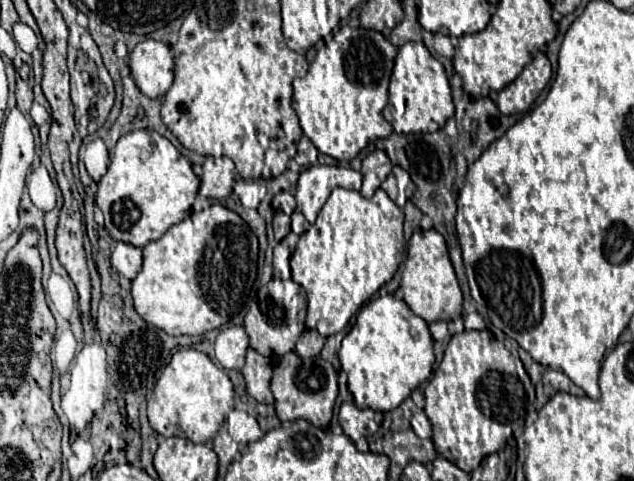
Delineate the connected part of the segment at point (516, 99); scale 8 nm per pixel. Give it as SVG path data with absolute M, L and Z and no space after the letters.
M537 53L529 65L523 67L519 77L497 93L497 107L505 115L531 109L537 95L547 87L551 79L551 63L545 53Z

